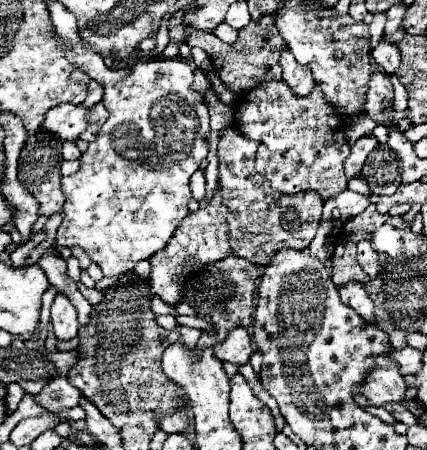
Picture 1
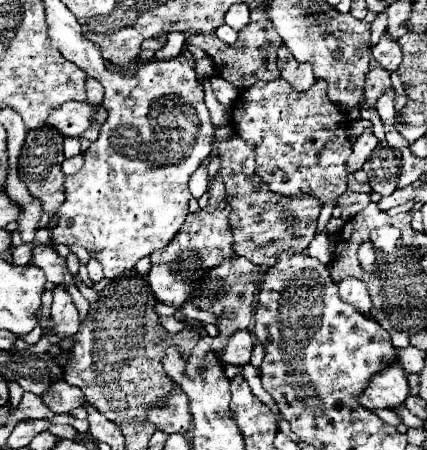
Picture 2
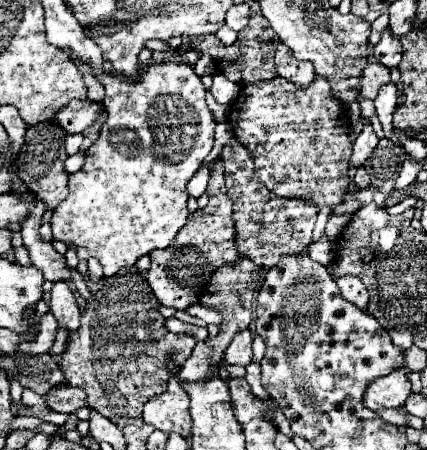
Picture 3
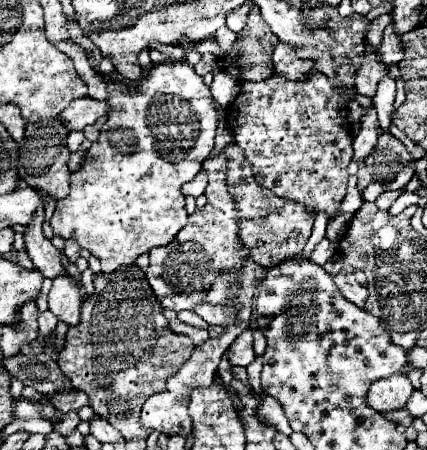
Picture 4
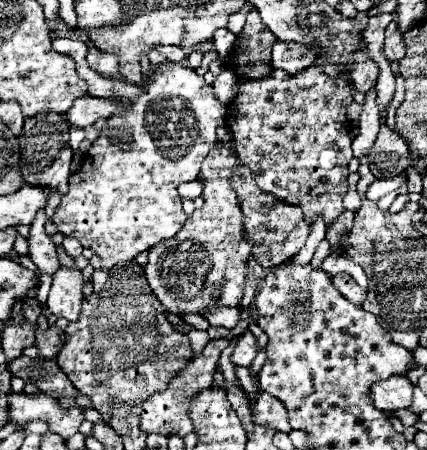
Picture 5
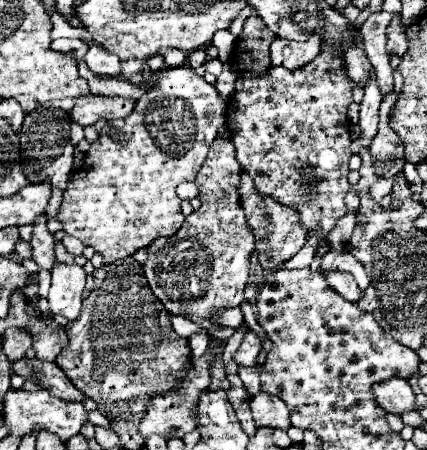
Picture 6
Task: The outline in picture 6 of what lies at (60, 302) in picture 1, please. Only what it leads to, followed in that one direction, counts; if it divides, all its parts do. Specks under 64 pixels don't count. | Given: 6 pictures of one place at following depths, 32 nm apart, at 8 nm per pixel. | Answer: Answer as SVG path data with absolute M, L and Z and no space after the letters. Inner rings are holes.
M56 262L52 268L52 286L48 294L52 314L62 314L68 320L76 320L80 314L84 282L86 272L82 266Z

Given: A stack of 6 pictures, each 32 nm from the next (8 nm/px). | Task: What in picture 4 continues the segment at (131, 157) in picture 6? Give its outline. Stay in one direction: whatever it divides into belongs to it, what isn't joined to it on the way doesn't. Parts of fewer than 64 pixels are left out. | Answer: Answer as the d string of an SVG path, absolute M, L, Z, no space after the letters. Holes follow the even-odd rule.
M164 62L164 64L158 64L158 66L152 66L150 74L136 86L136 92L126 92L124 88L118 88L116 84L112 84L108 88L110 96L108 96L108 104L114 108L110 114L108 114L108 120L106 124L102 126L100 130L100 138L96 142L96 146L92 144L90 150L86 152L86 160L82 164L82 168L78 172L74 172L70 176L70 194L58 202L56 206L56 212L54 216L50 218L50 224L54 228L54 234L62 236L62 238L74 238L82 248L88 248L96 258L100 258L102 262L102 272L114 272L116 268L120 266L128 266L128 264L134 264L134 260L144 254L144 252L150 252L152 248L156 246L164 246L168 244L178 232L180 228L186 224L188 220L188 214L184 210L184 196L180 194L180 186L184 182L190 182L200 170L202 170L202 162L208 158L208 154L212 152L214 148L214 134L216 134L216 128L218 124L222 122L222 108L220 104L212 98L212 92L210 92L210 86L204 84L204 80L194 72L194 68L190 68L188 64L184 62Z

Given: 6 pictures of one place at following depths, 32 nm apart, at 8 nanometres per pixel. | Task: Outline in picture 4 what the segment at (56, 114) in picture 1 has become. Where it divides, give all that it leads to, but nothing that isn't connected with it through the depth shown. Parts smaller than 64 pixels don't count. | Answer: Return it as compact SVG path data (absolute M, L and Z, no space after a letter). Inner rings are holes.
M84 96L80 100L74 100L62 114L62 122L68 124L68 130L84 130L86 126L94 124L100 116L108 116L112 106L106 100L94 100L90 96Z

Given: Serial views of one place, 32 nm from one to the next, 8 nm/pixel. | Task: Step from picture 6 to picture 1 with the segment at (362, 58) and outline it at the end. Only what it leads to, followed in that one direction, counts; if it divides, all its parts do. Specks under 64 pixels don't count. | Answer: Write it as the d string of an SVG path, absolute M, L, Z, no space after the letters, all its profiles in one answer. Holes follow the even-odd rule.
M382 70L372 72L370 82L368 82L368 92L366 92L364 110L368 110L374 120L390 126L392 120L386 118L386 116L382 116L380 110L382 110L382 102L384 102L384 100L392 100L392 96L394 96L394 90L392 90L390 76L388 76L386 72L382 72Z

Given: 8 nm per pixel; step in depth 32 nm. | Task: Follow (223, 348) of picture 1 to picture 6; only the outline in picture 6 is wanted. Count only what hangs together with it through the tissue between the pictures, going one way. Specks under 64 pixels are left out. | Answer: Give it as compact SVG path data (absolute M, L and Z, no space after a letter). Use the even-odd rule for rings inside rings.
M248 332L238 348L238 352L234 354L234 360L238 362L238 366L254 366L258 360L258 354L262 352L262 340L258 334Z

